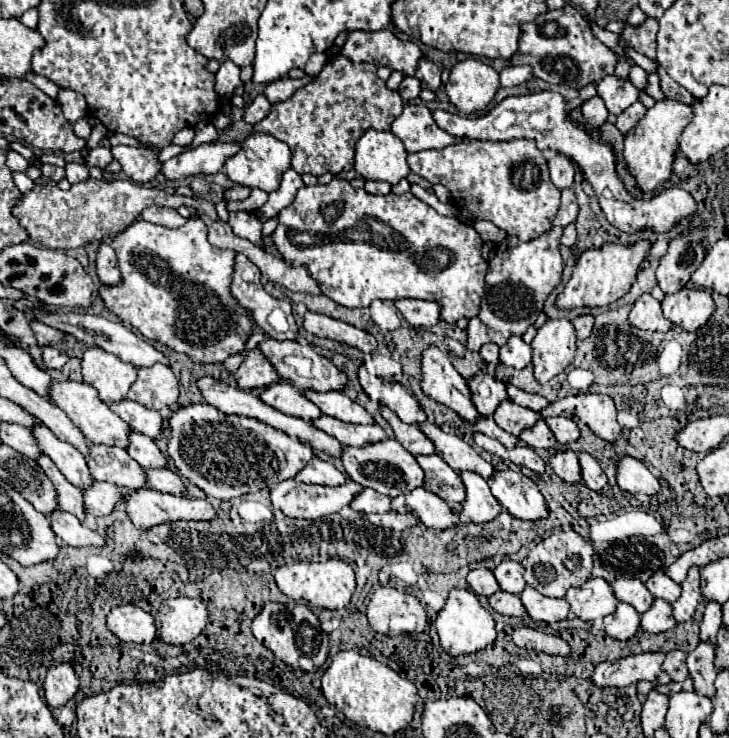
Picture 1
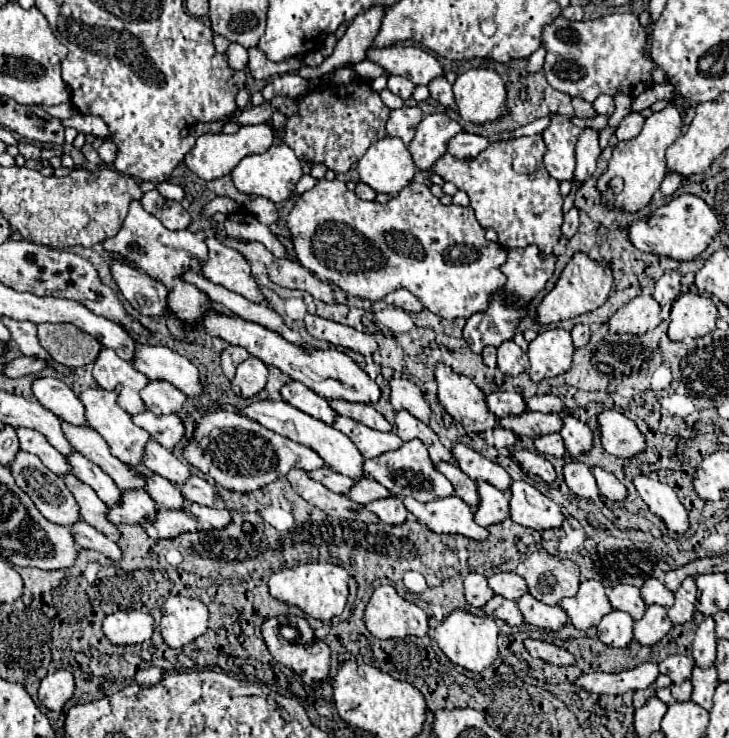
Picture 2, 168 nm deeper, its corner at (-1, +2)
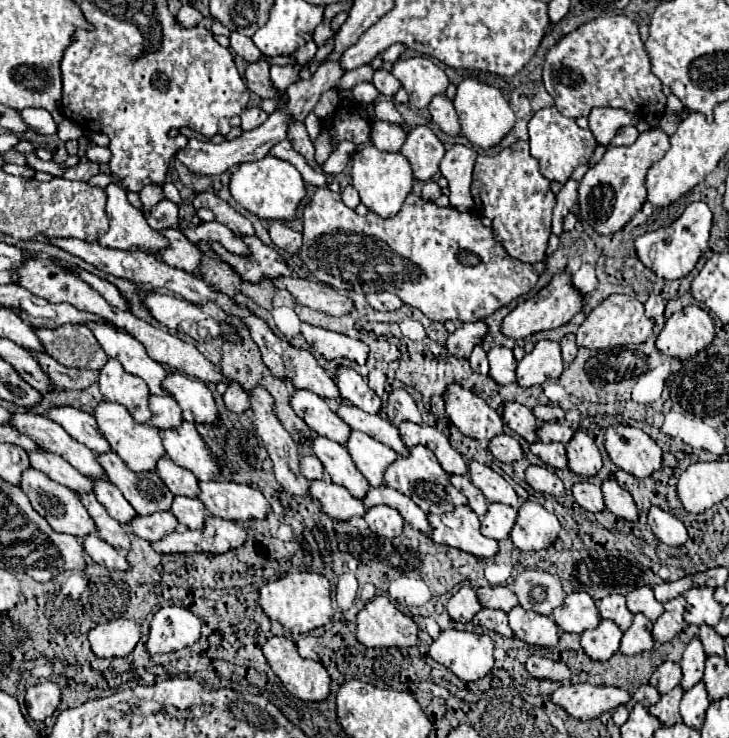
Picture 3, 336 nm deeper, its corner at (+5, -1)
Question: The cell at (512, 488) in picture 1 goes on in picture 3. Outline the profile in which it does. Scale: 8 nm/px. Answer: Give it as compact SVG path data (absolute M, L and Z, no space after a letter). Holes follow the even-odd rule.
M526 501L518 511L518 521L510 539L520 551L542 551L556 541L560 529L562 525L554 513L546 511L538 503Z

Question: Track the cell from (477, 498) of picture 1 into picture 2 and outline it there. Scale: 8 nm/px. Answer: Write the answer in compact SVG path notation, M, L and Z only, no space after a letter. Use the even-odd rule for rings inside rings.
M476 480L478 484L478 506L474 512L474 522L478 526L488 528L490 524L498 524L508 518L508 496L494 488L484 480Z

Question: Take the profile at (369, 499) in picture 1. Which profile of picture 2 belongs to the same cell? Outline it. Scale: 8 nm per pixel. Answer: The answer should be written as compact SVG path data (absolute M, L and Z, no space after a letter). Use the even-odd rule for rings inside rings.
M388 496L388 498L368 502L366 508L370 512L374 512L386 524L402 524L408 516L408 510L404 508L402 498L398 498L398 496Z

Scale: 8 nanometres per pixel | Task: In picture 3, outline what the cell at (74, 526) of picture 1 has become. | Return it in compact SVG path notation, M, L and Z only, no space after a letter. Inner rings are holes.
M88 535L86 539L82 539L82 545L86 547L86 553L98 563L98 565L106 565L106 569L118 569L118 571L126 571L130 569L130 563L126 561L124 555L120 555L114 547L110 547L106 541L102 541L98 535Z

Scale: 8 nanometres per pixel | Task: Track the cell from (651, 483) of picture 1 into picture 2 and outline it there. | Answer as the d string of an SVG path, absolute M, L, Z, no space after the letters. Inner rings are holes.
M646 474L634 476L634 486L640 494L640 498L650 506L650 510L660 516L666 526L674 532L686 532L688 530L688 512L680 504L676 492L658 480L652 480Z

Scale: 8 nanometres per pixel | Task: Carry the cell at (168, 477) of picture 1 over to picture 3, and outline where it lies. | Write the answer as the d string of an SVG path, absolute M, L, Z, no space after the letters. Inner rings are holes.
M232 481L200 483L198 499L206 505L210 515L238 523L264 519L270 511L270 503L258 489Z

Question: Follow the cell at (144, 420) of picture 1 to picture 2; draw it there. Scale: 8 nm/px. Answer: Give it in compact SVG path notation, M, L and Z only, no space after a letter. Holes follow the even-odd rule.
M146 410L146 412L134 414L132 422L136 426L144 428L146 432L150 432L150 436L168 450L172 450L184 436L184 426L182 426L182 422L180 422L180 418L176 414L156 416L156 414Z

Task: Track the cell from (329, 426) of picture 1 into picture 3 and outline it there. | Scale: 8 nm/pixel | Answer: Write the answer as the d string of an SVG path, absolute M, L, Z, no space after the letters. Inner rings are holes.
M352 431L346 447L354 457L354 465L368 479L368 483L372 487L384 485L384 471L398 459L398 455L390 447L378 443L376 439L370 439L366 433L360 431Z

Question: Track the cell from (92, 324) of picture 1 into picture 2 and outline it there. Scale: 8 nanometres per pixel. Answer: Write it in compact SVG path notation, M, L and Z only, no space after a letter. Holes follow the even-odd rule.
M136 342L134 358L130 364L150 380L172 382L186 396L198 396L202 392L198 368L192 362L188 362L184 356L180 356L178 352L166 346Z

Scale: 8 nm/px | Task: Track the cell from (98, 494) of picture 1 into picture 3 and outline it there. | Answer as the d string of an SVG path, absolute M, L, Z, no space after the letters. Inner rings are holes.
M158 511L154 515L148 515L148 517L136 517L130 521L130 531L150 543L154 541L160 541L162 537L170 535L172 531L176 531L176 525L178 525L178 519L168 513L168 511Z

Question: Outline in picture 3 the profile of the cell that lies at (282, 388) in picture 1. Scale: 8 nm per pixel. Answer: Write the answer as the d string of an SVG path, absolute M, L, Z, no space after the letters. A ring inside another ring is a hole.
M300 389L290 399L290 405L292 405L294 413L300 419L304 419L312 431L316 431L318 435L328 437L340 445L346 445L352 429L326 405L326 401L320 395Z

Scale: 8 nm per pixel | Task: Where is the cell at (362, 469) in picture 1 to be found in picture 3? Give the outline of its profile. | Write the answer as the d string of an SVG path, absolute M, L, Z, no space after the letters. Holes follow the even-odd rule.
M416 445L416 447L410 447L410 455L408 457L398 457L384 473L384 479L386 479L386 485L394 487L396 491L408 495L422 511L426 513L436 513L436 515L442 515L442 513L448 513L460 505L468 505L468 499L456 489L452 487L450 483L450 477L448 473L442 469L442 465L438 463L436 455L422 447L422 445Z

